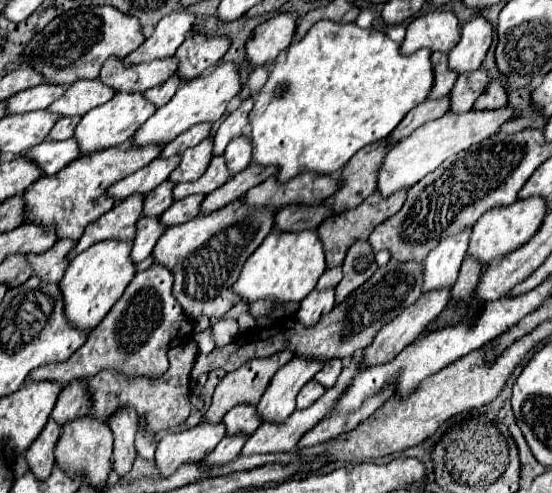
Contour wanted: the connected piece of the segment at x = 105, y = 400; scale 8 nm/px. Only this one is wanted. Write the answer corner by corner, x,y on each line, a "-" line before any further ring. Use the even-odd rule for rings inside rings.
195,343
173,347
169,351
171,367
167,369
165,375
155,377
155,379
149,379
149,377
125,377
123,373
117,373
115,369
105,369
105,371
97,373
89,381
89,389
91,389
91,395
93,395
91,415
105,421
121,405
133,405
139,415
147,417
147,429
153,435
163,431
163,429
181,425
187,419
189,411
191,411
189,375
191,375
191,369
193,369
193,363
195,363
197,355
199,355
199,351
197,351

